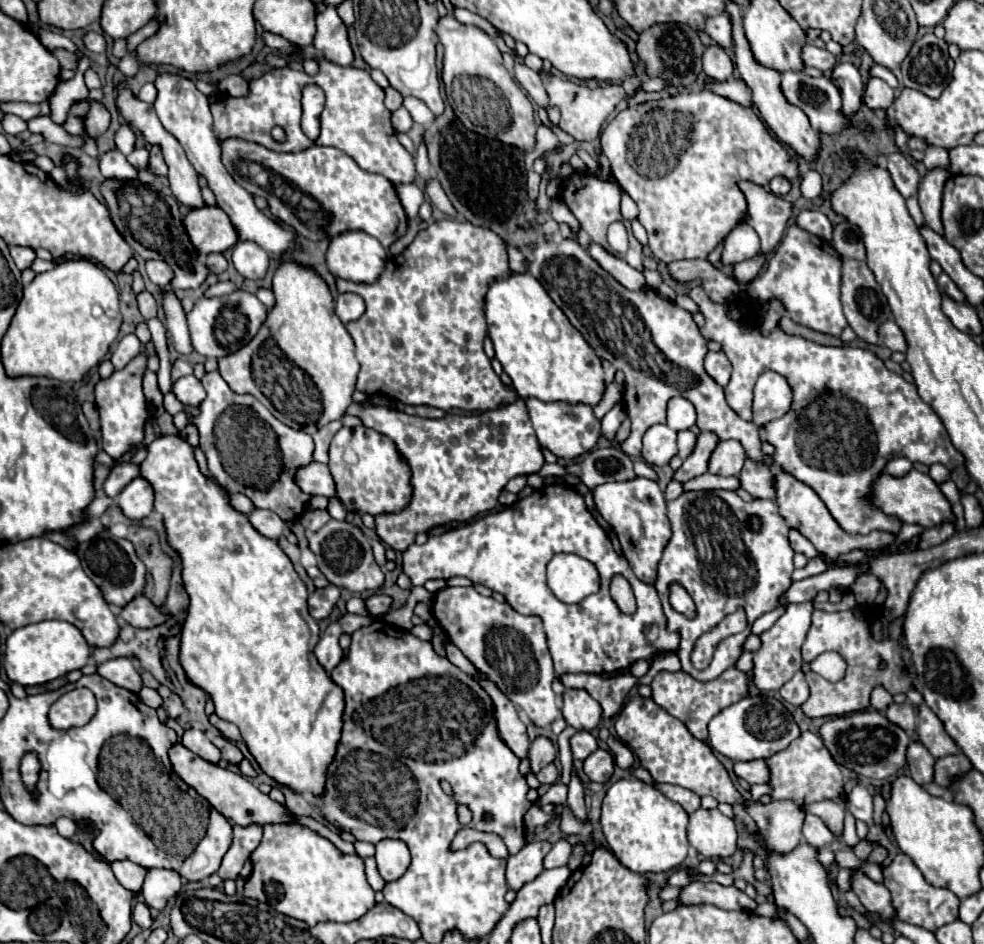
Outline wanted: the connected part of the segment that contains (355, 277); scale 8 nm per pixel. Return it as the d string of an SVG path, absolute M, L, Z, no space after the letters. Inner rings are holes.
M344 232L332 238L326 262L336 278L374 284L384 272L386 250L366 232Z

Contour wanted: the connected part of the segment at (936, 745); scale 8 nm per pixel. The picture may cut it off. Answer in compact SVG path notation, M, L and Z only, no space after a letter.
M922 706L918 712L918 736L936 760L960 752L956 742L946 734L940 718L928 706Z

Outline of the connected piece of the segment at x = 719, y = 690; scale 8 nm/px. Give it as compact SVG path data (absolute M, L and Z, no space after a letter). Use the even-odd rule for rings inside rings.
M728 668L720 678L712 680L712 682L698 682L694 680L690 674L686 672L658 672L654 676L654 680L650 682L652 688L652 700L662 706L670 716L678 718L694 738L698 740L708 740L708 722L712 716L716 716L722 708L742 700L748 694L748 678L744 672L736 670L736 668Z

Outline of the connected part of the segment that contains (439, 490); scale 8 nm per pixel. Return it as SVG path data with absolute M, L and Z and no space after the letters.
M522 398L504 408L496 408L496 410L488 410L480 414L448 414L442 420L408 416L398 410L380 408L380 406L362 406L356 402L350 404L348 414L360 416L364 426L388 436L412 472L410 476L412 498L408 506L394 514L376 516L376 534L380 536L382 542L386 542L390 548L400 550L400 552L406 550L414 542L418 532L426 532L428 528L434 528L452 520L466 522L466 520L472 520L480 512L494 510L498 506L496 498L510 478L520 476L520 474L524 476L534 474L544 464L544 456L540 452L540 444L536 440L536 434L530 424L528 410Z

